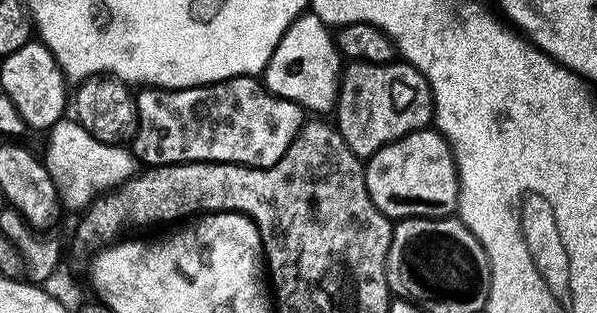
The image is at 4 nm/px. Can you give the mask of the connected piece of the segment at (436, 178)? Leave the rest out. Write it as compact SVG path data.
M435 130L421 131L403 140L384 146L366 163L365 175L367 188L376 207L390 220L406 218L445 218L452 217L457 211L460 182L456 158L453 150L442 135Z

